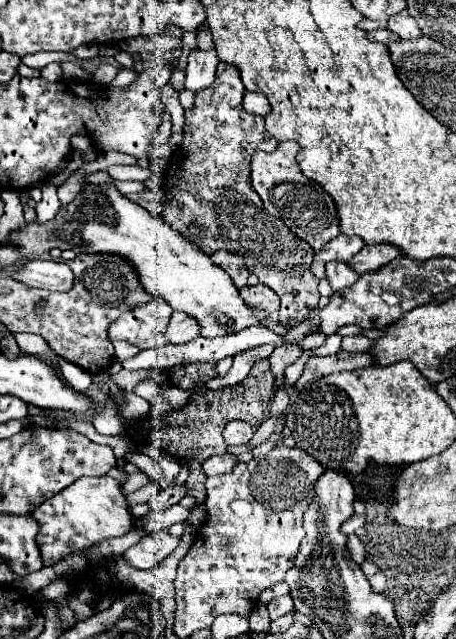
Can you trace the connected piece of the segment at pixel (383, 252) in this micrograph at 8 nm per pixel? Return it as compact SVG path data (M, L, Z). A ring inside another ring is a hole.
M366 244L348 264L358 272L372 272L382 266L386 266L390 260L394 260L400 254L398 248L386 246L386 244Z

